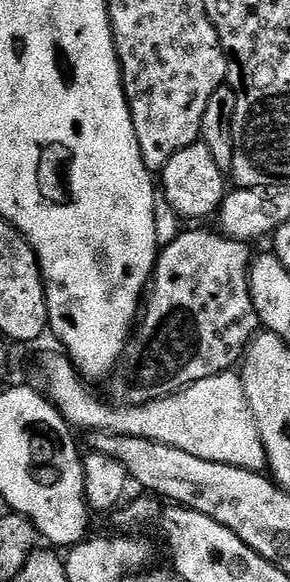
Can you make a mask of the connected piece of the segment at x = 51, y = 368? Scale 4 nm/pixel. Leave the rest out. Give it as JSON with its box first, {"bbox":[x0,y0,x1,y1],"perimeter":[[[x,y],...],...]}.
{"bbox":[38,350,266,472],"perimeter":[[[57,350],[58,352],[46,352],[38,360],[38,368],[42,371],[42,380],[46,383],[44,387],[45,395],[48,397],[51,404],[58,409],[58,413],[63,416],[67,424],[71,429],[79,430],[83,428],[83,433],[89,434],[92,432],[103,432],[104,434],[116,434],[117,436],[131,436],[132,438],[146,438],[152,442],[160,442],[164,446],[176,446],[176,450],[185,450],[188,454],[196,454],[196,458],[204,458],[208,462],[224,462],[228,466],[240,466],[241,468],[247,468],[253,472],[266,468],[266,451],[264,450],[264,442],[260,438],[260,430],[256,426],[254,421],[254,415],[252,410],[248,406],[248,398],[246,397],[246,391],[242,388],[242,377],[237,371],[231,370],[229,372],[221,372],[216,374],[212,378],[204,378],[200,382],[195,384],[189,384],[187,388],[181,388],[178,392],[173,392],[171,396],[165,396],[159,400],[153,400],[147,404],[128,404],[125,406],[115,406],[113,403],[107,402],[104,404],[102,401],[97,400],[94,397],[93,392],[88,388],[87,381],[83,379],[74,363],[71,362],[70,357],[66,355],[65,351]]]}

